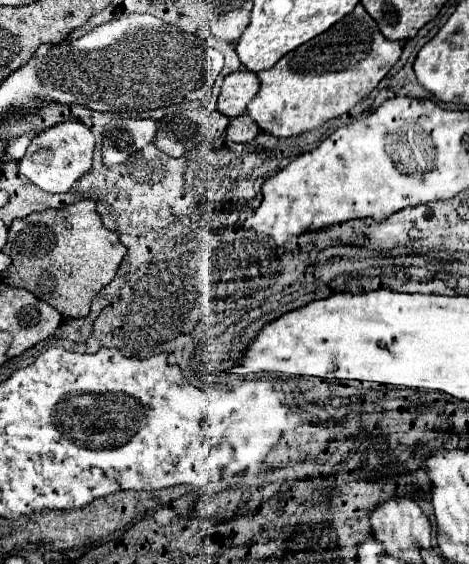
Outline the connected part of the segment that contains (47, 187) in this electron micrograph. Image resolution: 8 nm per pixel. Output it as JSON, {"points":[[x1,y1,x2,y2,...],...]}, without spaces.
{"points":[[65,121,45,129,43,133,31,139,25,157,19,161,19,169,31,183,41,187,43,191,67,193,73,187,73,183,91,169,93,149,95,137,89,131,89,127,79,121]]}

